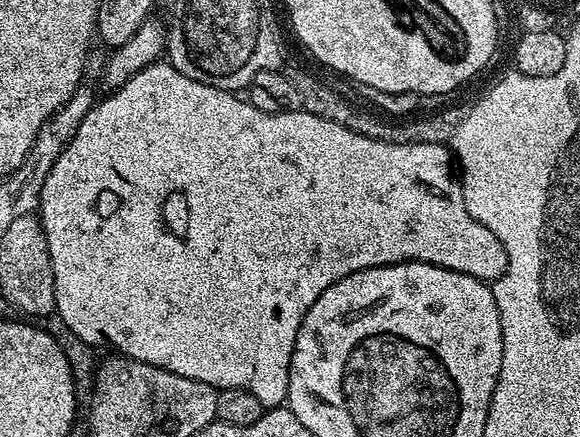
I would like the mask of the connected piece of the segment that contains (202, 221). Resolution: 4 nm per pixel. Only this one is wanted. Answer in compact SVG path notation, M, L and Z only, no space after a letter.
M158 61L147 65L139 73L135 73L135 77L131 77L124 85L109 93L105 100L102 98L94 104L90 112L83 118L79 131L75 133L75 137L72 137L70 143L60 153L59 159L55 161L55 165L52 166L47 179L43 182L39 218L47 237L47 249L51 253L51 265L55 269L56 314L60 315L63 321L67 323L67 328L71 329L75 336L92 345L99 344L100 339L106 339L114 347L112 349L114 352L120 353L128 359L147 362L156 367L162 367L168 371L179 373L183 377L191 377L195 381L203 381L207 385L218 389L226 387L231 389L247 389L251 393L255 393L255 397L259 397L259 401L267 409L282 406L288 400L289 366L291 365L293 350L295 349L295 337L299 333L299 325L303 321L307 309L311 309L311 305L315 305L319 293L323 293L323 289L327 289L335 281L339 281L356 271L371 269L372 267L386 267L392 263L430 263L436 267L451 269L459 273L467 273L471 277L486 281L498 279L507 269L507 253L503 249L499 237L495 237L495 233L491 233L491 229L487 229L487 225L475 221L467 213L467 205L463 201L461 180L455 174L455 156L446 144L388 143L387 141L379 141L378 139L372 139L366 135L355 133L335 121L327 121L323 117L315 117L304 109L295 113L268 115L263 113L263 109L255 109L255 105L248 103L240 94L232 91L218 91L211 85L203 85L203 81L195 81L191 77L179 73L179 69L175 69L173 64L168 61Z

